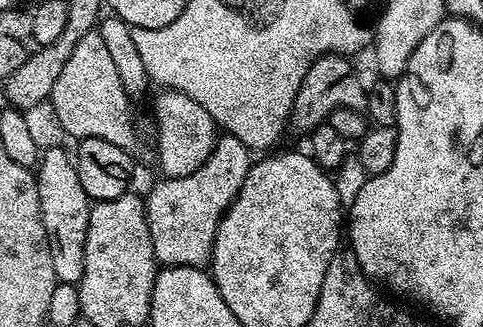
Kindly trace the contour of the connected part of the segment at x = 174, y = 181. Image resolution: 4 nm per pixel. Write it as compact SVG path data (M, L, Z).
M222 134L212 154L199 168L192 170L192 174L159 179L150 196L145 197L152 250L159 265L193 268L209 265L222 214L230 209L236 194L240 194L251 163L252 153L242 145L240 138Z

